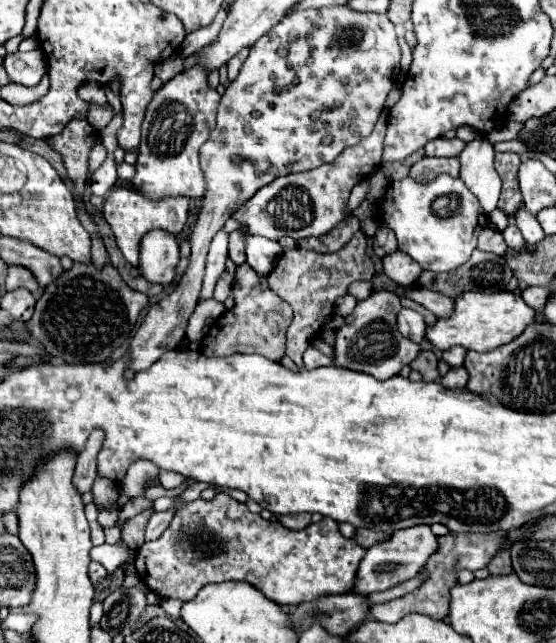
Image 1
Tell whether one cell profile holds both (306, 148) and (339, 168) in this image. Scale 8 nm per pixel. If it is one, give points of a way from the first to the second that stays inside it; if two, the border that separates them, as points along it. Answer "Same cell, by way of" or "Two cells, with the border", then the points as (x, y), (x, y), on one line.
Two cells, with the border (279, 177), (309, 171), (310, 169), (320, 167), (320, 165), (332, 163), (346, 147), (357, 145), (364, 137)

